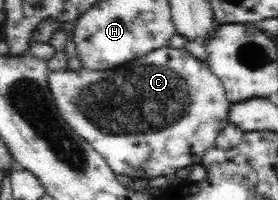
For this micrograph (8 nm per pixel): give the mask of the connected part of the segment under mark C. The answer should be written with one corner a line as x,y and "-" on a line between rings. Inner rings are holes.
169,44
152,50
142,56
136,58
131,62
125,62
125,66
113,67
109,70
99,70
99,72
87,72
86,70
80,71
67,71
61,69
59,71
49,71
47,81
49,81
49,88
55,101
55,106
61,116
65,118
65,121
69,124
69,127
77,134
86,140
104,159
107,166
117,175
134,177
136,179
145,178
145,180
153,180
153,178
159,178
159,176
167,176
168,174
174,174
177,170
189,166
189,164
201,164
205,152
214,146
214,140
216,136
221,133
222,128
227,125
227,111
230,100
225,96
223,85
221,81
213,74
204,61
193,57
184,47
173,48

